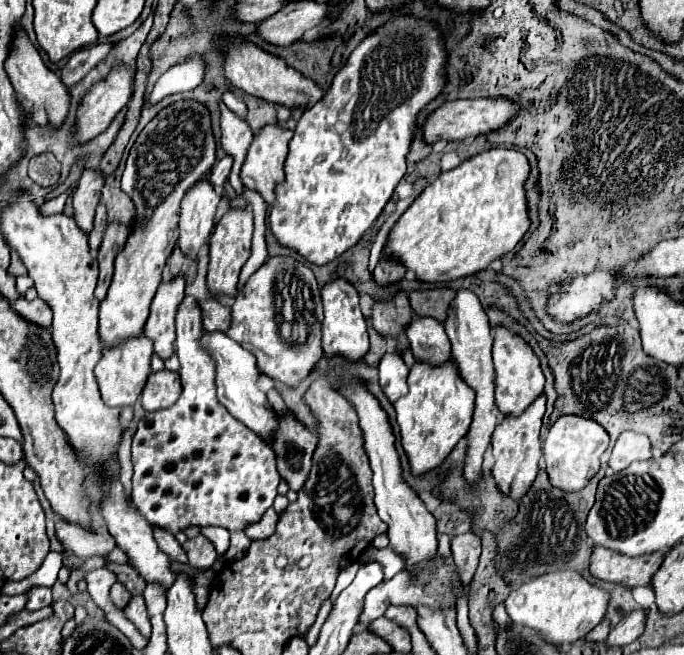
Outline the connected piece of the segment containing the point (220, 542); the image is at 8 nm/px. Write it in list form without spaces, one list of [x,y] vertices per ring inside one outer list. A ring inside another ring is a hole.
[[[205,527],[201,529],[201,535],[205,535],[217,549],[217,553],[221,555],[223,551],[227,551],[229,547],[229,531],[221,529],[221,527]]]

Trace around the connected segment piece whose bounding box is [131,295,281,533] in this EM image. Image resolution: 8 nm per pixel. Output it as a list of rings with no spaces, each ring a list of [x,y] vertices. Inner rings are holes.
[[[185,295],[177,309],[177,355],[179,355],[179,375],[183,383],[183,393],[179,401],[155,413],[145,413],[139,419],[137,431],[131,445],[133,461],[133,503],[141,515],[151,523],[165,527],[173,533],[189,525],[221,525],[229,531],[239,531],[247,523],[259,521],[261,515],[273,505],[277,495],[277,485],[281,481],[275,469],[275,453],[265,441],[261,441],[251,429],[241,425],[215,397],[215,363],[201,349],[201,307],[191,295]]]

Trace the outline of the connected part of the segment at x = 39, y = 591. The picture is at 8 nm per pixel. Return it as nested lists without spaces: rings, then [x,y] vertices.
[[[31,587],[25,591],[25,595],[27,595],[27,605],[25,605],[27,611],[35,611],[53,603],[49,587]]]

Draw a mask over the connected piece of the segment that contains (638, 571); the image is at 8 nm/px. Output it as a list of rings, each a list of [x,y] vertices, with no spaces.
[[[595,547],[591,555],[591,575],[633,589],[651,583],[651,577],[659,569],[663,557],[665,555],[661,551],[653,555],[629,557],[603,547]]]

